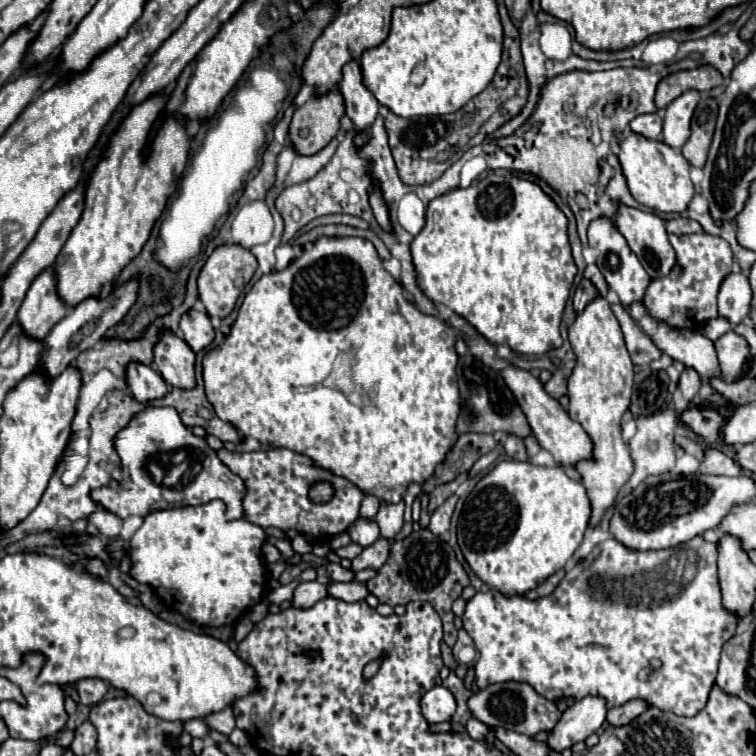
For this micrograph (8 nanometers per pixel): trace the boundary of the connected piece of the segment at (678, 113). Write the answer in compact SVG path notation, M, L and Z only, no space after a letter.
M687 91L685 95L679 95L673 103L669 103L663 119L663 141L669 147L679 149L687 141L691 117L697 103L699 103L697 91Z

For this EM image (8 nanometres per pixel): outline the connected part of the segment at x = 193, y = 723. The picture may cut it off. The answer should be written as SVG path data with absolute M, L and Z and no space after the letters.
M189 719L189 721L185 721L185 723L183 723L183 729L185 729L191 737L199 737L199 739L203 739L203 737L209 733L209 727L207 727L205 721L201 721L201 719Z

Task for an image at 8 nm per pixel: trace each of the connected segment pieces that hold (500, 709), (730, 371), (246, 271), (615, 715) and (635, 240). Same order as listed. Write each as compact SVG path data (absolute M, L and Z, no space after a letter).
M507 681L507 683L495 683L493 687L481 689L467 701L473 717L483 721L489 727L505 727L523 735L537 735L539 731L551 731L555 723L561 719L561 711L555 703L541 697L529 683L519 681Z
M729 331L715 341L715 351L721 365L721 379L727 383L737 381L741 365L749 359L749 349L745 339Z
M219 245L219 247L215 247L215 251L205 261L205 265L199 273L199 279L197 279L199 299L203 301L207 313L227 317L233 311L237 297L243 293L245 285L251 281L255 269L257 269L257 259L249 249L245 249L241 245Z
M635 699L635 701L629 701L621 707L609 709L607 711L607 721L609 721L611 727L625 727L625 725L633 723L645 709L647 709L647 703Z
M619 203L617 213L613 217L613 225L617 227L617 231L627 239L631 251L639 257L641 265L645 267L645 271L657 279L661 275L667 275L675 263L675 251L667 241L667 231L665 231L665 223L661 217L657 217L655 213L643 213L635 207L627 207L623 203Z

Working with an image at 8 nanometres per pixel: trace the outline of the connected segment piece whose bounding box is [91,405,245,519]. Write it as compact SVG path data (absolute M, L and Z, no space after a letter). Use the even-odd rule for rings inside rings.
M147 405L137 413L127 427L115 435L115 451L121 457L121 479L115 485L105 485L91 491L91 499L101 503L109 513L121 519L137 515L145 519L153 511L175 507L197 507L209 501L223 501L229 519L241 519L241 497L245 485L241 477L231 473L207 445L205 439L195 437L173 407ZM183 451L183 453L181 453Z

